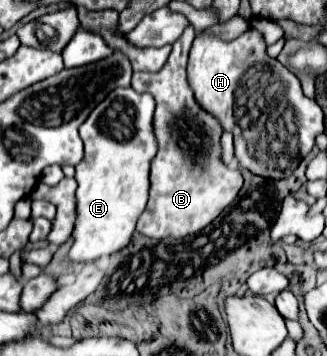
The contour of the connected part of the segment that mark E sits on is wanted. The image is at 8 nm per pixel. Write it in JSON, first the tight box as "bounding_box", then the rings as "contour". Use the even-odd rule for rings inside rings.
{"bounding_box":[68,88,158,264],"contour":[[[116,88],[80,126],[84,158],[76,164],[78,222],[74,226],[74,244],[68,260],[78,264],[92,262],[122,250],[130,242],[136,220],[148,202],[150,160],[158,150],[152,122],[154,98],[150,94],[138,94],[132,88]]]}

